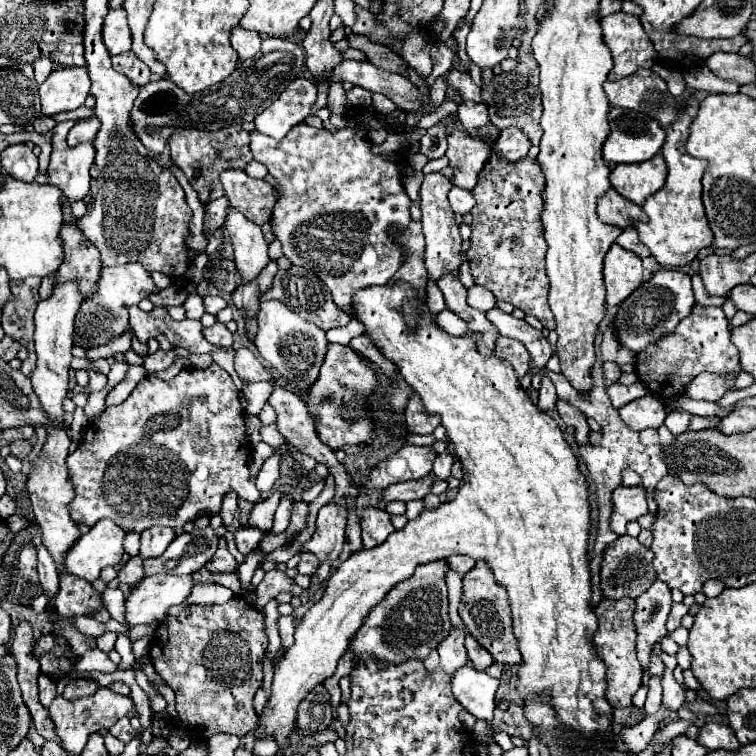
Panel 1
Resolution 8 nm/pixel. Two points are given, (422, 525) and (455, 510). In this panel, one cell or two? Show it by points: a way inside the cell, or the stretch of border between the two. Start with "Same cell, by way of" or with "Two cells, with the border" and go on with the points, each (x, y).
Same cell, by way of (422, 524)

